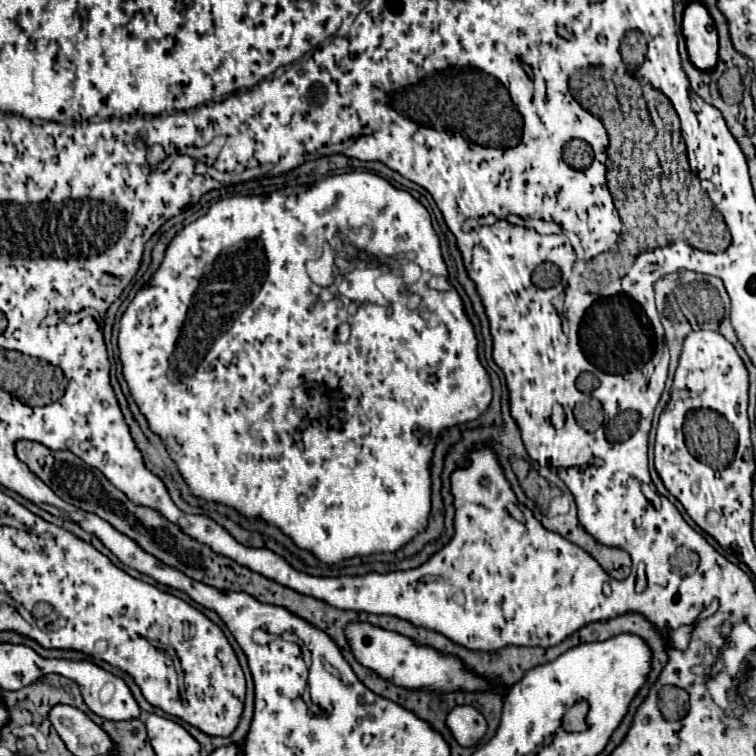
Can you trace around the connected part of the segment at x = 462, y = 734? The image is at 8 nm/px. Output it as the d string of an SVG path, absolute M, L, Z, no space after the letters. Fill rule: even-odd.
M456 706L446 720L460 746L476 746L486 734L484 716L472 706Z

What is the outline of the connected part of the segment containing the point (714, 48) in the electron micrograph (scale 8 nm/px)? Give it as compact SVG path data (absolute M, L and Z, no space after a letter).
M690 2L690 6L684 10L682 34L686 38L690 62L698 70L712 70L718 60L718 34L714 20L702 2Z

